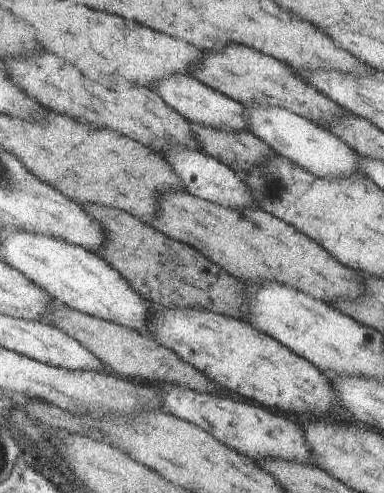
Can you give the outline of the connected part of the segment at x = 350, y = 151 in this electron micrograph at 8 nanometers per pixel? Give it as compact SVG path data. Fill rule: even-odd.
M245 106L245 110L249 110L248 132L261 138L273 148L273 151L297 163L297 166L301 166L319 178L329 180L335 180L335 178L345 180L353 176L367 177L361 168L361 155L321 123L316 123L284 108Z

